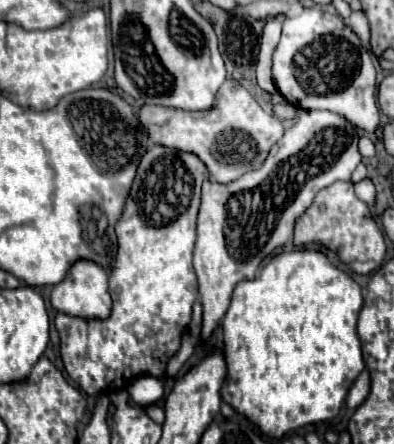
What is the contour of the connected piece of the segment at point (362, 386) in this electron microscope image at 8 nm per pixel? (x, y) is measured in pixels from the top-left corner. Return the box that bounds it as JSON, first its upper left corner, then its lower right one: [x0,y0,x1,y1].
[347,370,369,408]

